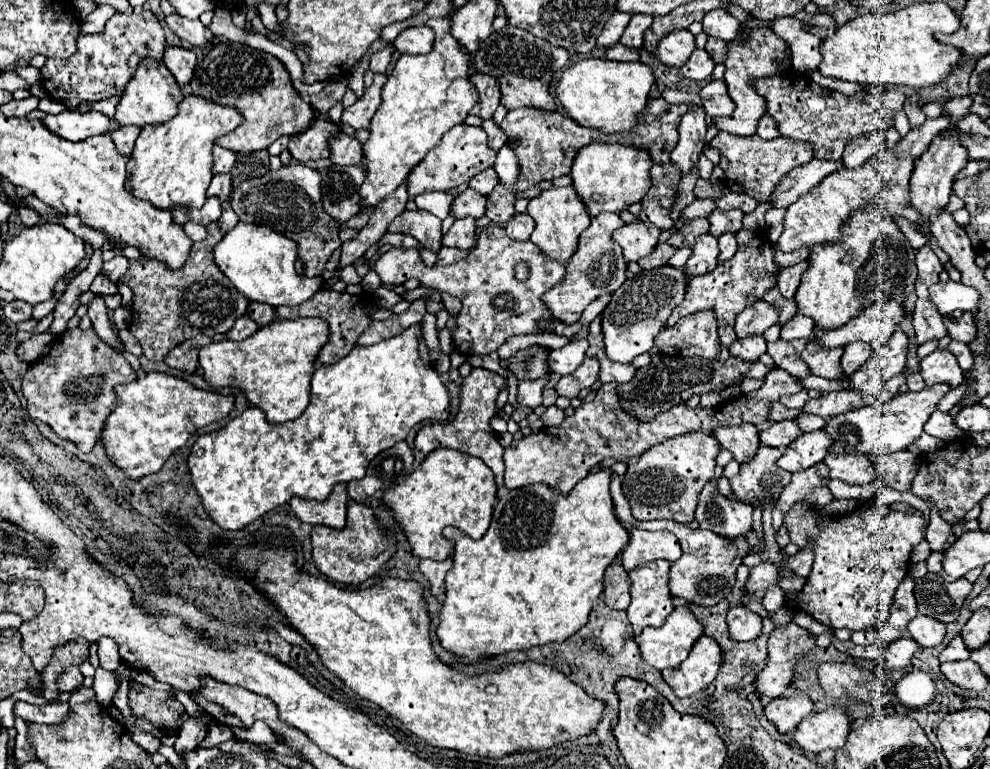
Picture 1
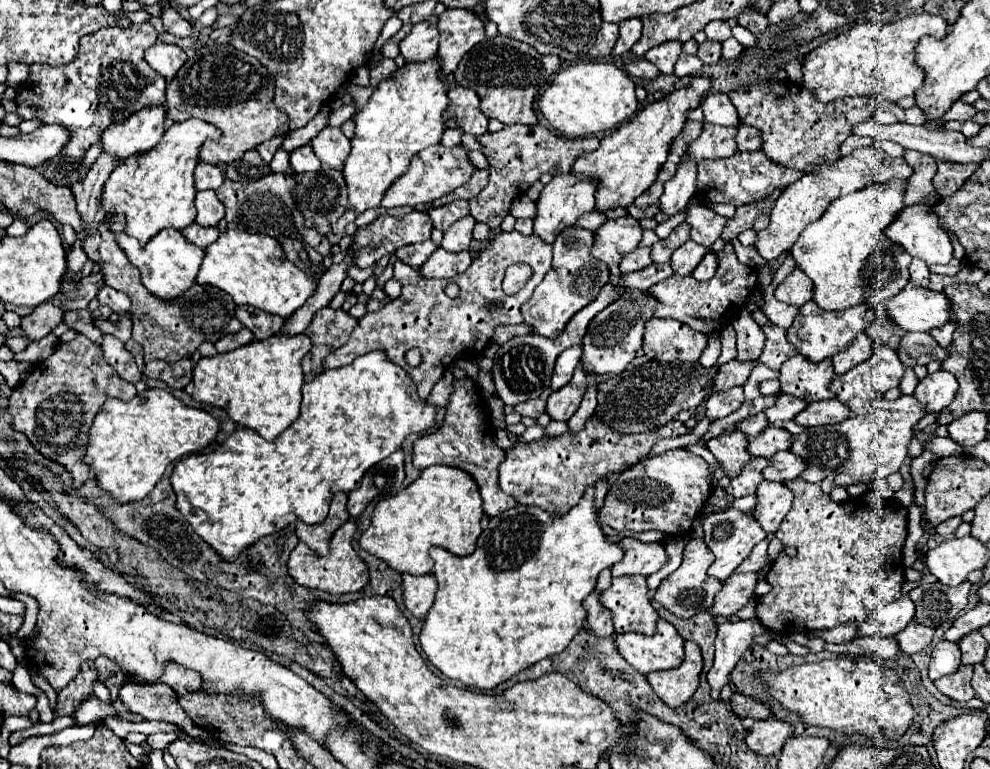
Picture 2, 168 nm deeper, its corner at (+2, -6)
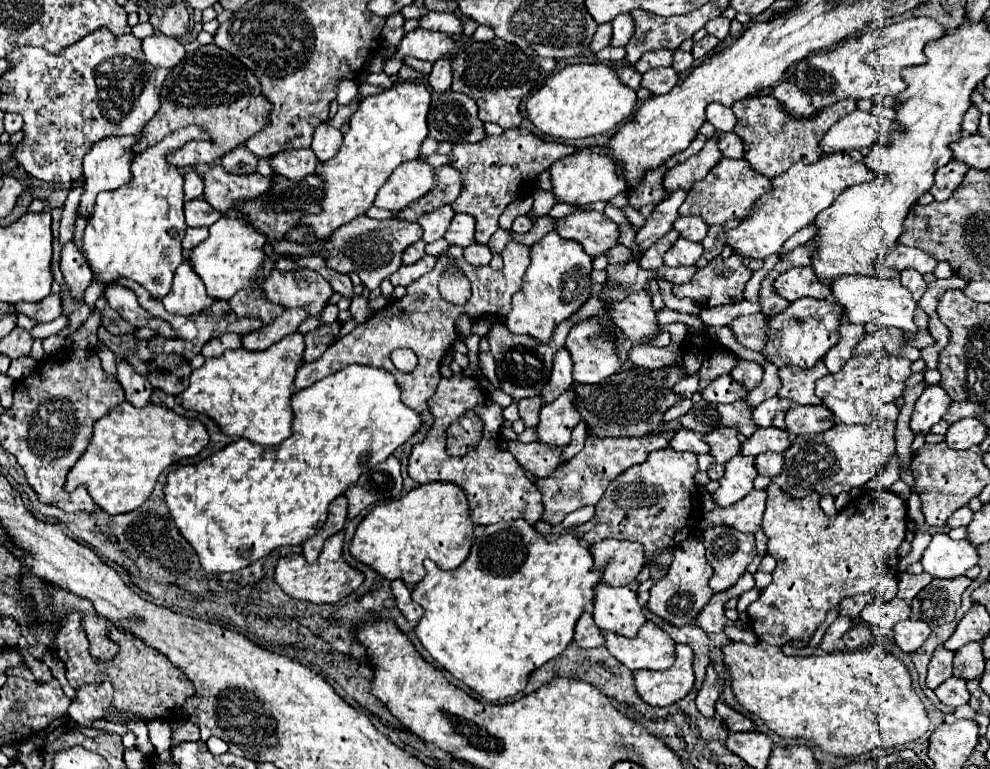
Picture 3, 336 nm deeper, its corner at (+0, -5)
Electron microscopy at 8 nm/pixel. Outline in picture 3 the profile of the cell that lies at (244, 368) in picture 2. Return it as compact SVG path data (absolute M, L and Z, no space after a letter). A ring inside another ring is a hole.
M300 332L288 334L262 352L248 352L244 348L228 350L220 358L206 360L204 366L192 370L190 386L180 396L182 406L212 418L226 436L246 438L260 446L276 446L290 436L292 382L302 360L302 352L304 336Z

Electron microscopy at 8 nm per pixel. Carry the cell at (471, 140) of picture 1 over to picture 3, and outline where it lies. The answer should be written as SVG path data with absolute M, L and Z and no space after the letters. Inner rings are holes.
M420 160L404 162L404 166L396 168L392 176L386 180L386 184L378 190L374 206L398 212L404 206L408 206L408 202L432 190L432 186L434 186L432 168L426 162Z

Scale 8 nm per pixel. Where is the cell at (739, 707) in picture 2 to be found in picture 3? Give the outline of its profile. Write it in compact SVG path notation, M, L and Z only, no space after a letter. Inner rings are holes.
M716 702L716 714L722 718L722 722L726 724L730 732L752 732L754 730L754 724L746 716L742 716L740 712L732 710L730 706L722 702Z

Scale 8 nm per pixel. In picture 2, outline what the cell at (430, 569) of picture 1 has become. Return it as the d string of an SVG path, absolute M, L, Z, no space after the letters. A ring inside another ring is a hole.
M404 573L402 579L404 579L404 603L406 603L408 611L414 617L424 619L426 611L430 611L430 607L434 603L436 591L438 591L436 577L432 573L428 573L428 575Z

